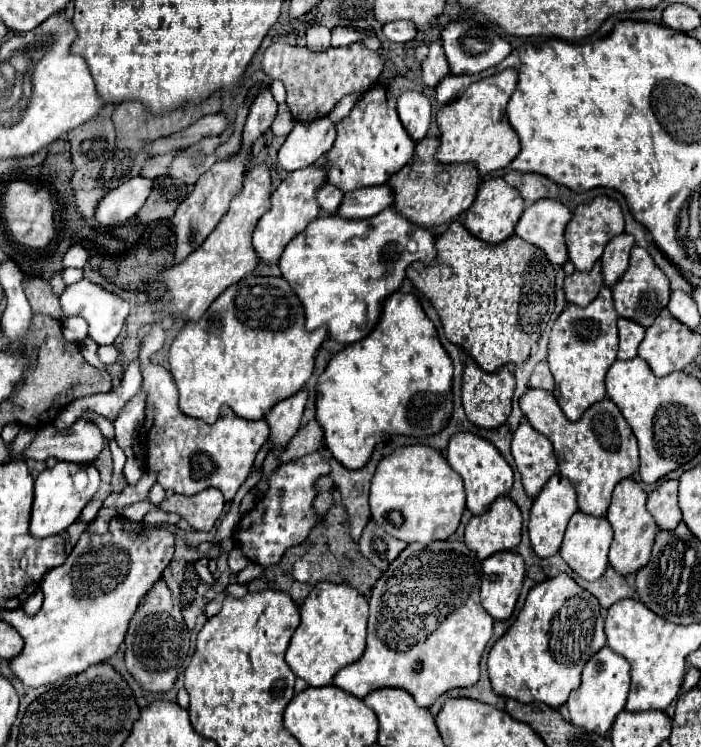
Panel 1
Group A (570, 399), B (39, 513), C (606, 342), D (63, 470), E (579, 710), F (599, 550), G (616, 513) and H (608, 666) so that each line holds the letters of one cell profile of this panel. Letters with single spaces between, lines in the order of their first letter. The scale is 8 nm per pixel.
A C
B D
E H
F
G

